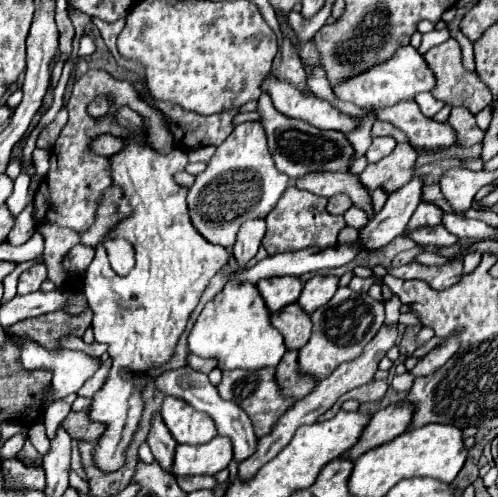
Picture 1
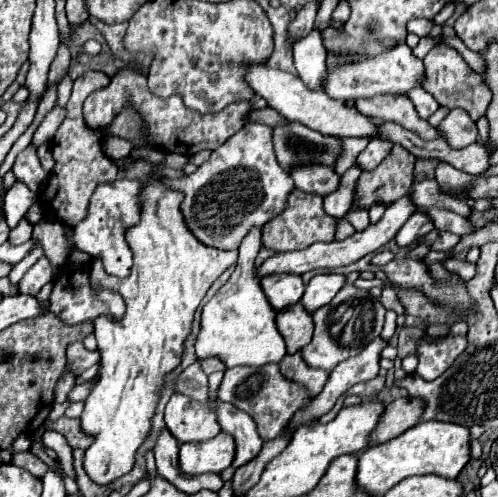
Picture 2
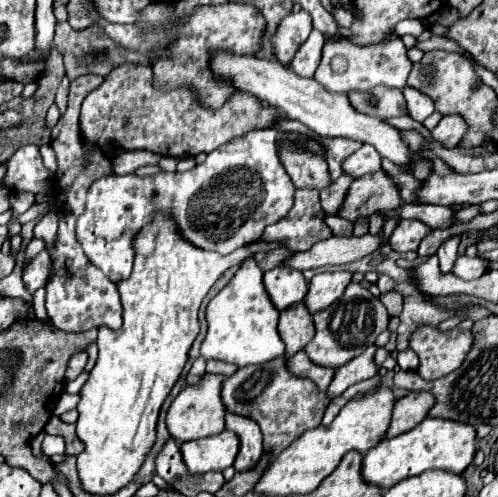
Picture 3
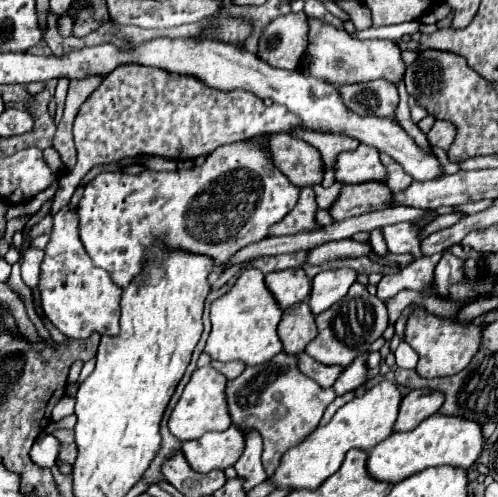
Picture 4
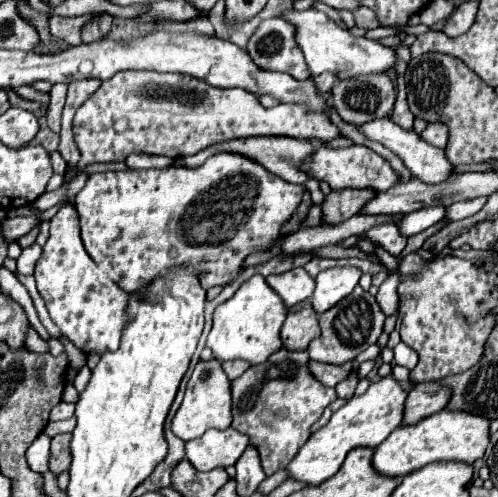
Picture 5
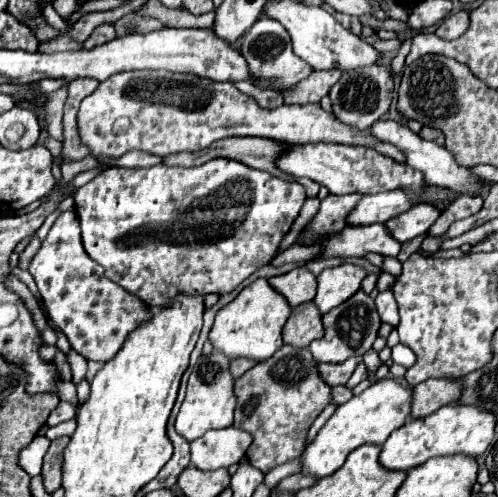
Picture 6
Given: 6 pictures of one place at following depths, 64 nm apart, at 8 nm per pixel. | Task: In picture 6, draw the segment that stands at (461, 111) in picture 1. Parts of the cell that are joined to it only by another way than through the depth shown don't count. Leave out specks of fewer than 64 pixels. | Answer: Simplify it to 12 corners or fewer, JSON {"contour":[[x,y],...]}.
{"contour":[[422,128],[424,140],[444,144],[444,132],[436,128]]}

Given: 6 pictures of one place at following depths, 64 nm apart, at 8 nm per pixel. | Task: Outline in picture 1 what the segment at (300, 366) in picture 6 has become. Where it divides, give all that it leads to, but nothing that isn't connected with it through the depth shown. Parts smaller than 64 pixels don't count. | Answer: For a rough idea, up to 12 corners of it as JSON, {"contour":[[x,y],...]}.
{"contour":[[272,368],[224,372],[218,392],[250,416],[258,438],[294,404]]}

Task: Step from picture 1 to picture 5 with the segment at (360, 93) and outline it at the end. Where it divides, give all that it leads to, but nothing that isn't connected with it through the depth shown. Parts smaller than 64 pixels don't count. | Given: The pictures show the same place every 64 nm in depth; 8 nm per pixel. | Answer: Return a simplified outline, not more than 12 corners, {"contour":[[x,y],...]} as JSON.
{"contour":[[288,10],[312,76],[396,72],[396,50],[324,12]]}

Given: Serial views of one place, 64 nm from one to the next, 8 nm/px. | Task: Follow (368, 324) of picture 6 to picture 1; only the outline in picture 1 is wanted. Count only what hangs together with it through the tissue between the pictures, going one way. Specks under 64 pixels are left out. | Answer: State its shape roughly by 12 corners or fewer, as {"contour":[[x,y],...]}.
{"contour":[[338,288],[310,314],[298,368],[316,382],[356,360],[384,304]]}

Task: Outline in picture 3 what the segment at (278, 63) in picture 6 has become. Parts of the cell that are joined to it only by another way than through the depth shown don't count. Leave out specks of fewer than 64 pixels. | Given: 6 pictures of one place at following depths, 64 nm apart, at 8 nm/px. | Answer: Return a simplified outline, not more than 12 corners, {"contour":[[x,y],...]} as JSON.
{"contour":[[308,10],[288,14],[274,52],[288,64],[312,30]]}

